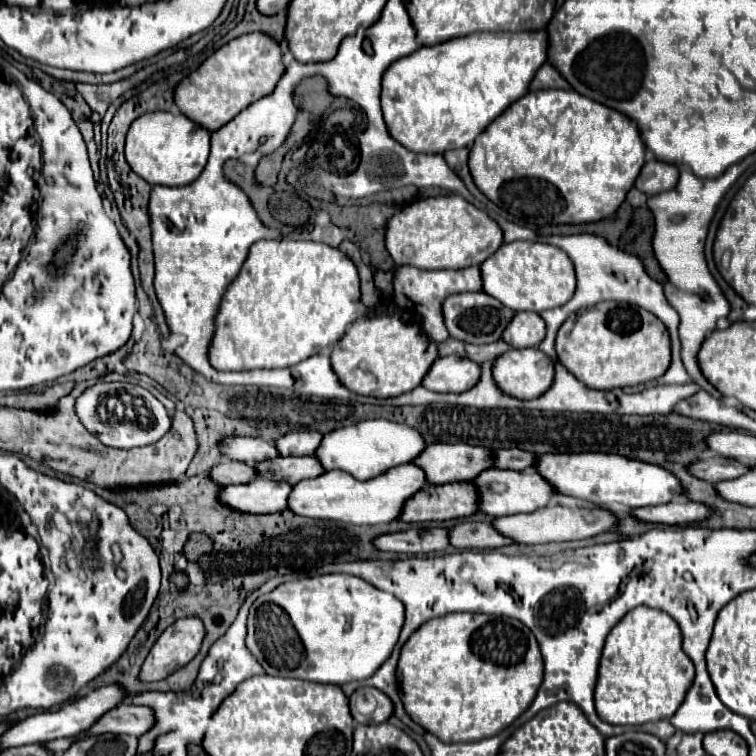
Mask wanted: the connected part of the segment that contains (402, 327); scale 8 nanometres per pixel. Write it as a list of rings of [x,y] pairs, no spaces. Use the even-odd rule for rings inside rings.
[[[400,312],[372,316],[362,322],[354,322],[344,338],[332,350],[332,368],[342,384],[362,396],[394,398],[406,394],[422,384],[430,366],[438,358],[438,344],[428,338],[418,324],[402,320]]]

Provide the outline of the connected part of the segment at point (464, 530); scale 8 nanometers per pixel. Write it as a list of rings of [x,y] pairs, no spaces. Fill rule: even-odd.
[[[462,522],[450,530],[450,544],[460,550],[466,548],[494,550],[494,548],[510,546],[514,542],[512,538],[498,534],[492,522]]]

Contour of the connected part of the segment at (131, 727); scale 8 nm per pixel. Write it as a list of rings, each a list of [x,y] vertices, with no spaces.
[[[122,704],[108,714],[104,714],[98,724],[94,724],[94,734],[114,732],[114,734],[134,734],[144,736],[156,726],[154,710],[150,706]]]

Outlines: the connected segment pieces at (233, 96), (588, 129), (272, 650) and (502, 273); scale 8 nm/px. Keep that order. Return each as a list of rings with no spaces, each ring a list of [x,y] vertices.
[[[252,32],[216,50],[198,70],[184,78],[176,88],[176,106],[202,128],[214,132],[236,118],[258,98],[266,98],[270,92],[274,92],[274,86],[280,82],[284,72],[286,66],[282,62],[278,40],[264,32]]]
[[[536,90],[504,110],[474,142],[468,160],[476,186],[526,224],[582,224],[612,216],[644,166],[644,142],[634,120],[576,90]]]
[[[324,574],[280,584],[270,594],[260,596],[248,616],[246,644],[258,658],[266,674],[282,678],[300,678],[324,684],[344,684],[364,680],[382,666],[392,654],[404,626],[404,604],[388,592],[374,588],[370,582],[350,574]]]
[[[524,240],[502,244],[500,250],[480,266],[480,270],[484,280],[484,292],[498,298],[504,306],[510,306],[514,312],[544,312],[550,308],[564,306],[576,290],[576,274],[572,260],[564,250],[552,244]]]

